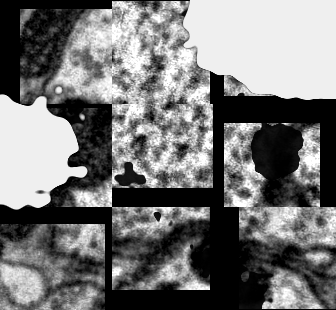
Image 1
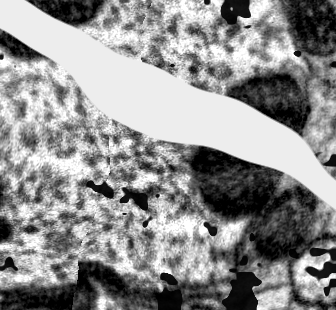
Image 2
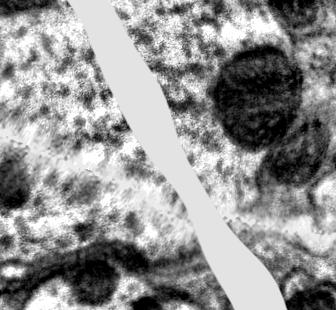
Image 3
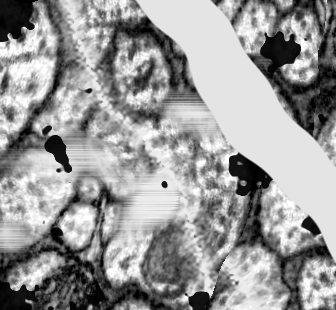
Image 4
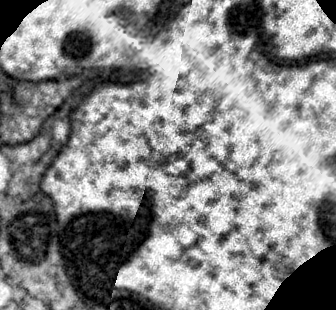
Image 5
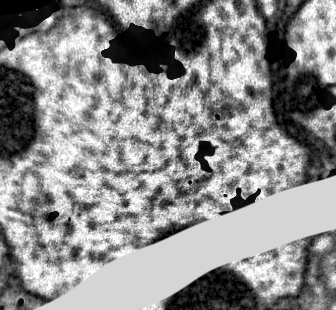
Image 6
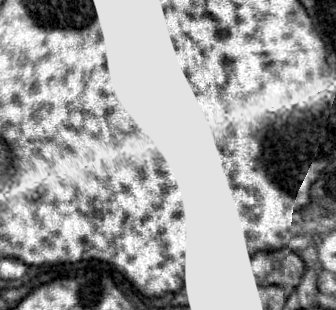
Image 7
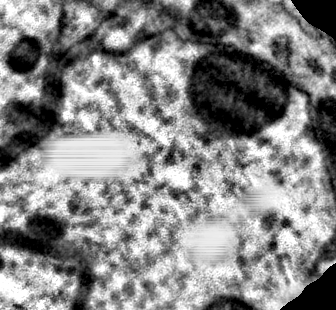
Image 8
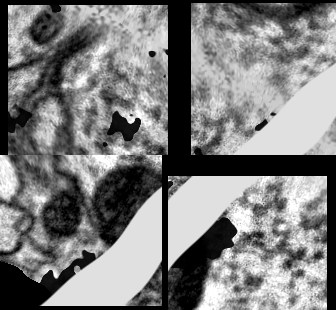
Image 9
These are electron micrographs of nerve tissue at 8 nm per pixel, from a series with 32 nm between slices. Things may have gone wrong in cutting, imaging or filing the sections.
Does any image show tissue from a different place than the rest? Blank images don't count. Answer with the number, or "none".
4

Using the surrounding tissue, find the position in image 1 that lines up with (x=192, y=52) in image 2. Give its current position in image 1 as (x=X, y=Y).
(x=123, y=68)

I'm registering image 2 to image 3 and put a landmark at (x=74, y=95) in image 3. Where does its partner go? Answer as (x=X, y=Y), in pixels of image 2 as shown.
(x=79, y=157)

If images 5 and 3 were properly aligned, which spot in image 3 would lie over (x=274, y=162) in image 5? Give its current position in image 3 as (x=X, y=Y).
(x=63, y=62)

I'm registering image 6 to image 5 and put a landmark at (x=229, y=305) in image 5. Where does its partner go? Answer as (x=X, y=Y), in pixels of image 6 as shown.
(x=46, y=276)

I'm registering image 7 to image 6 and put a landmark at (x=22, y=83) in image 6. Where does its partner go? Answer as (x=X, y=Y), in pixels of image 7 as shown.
(x=40, y=19)

